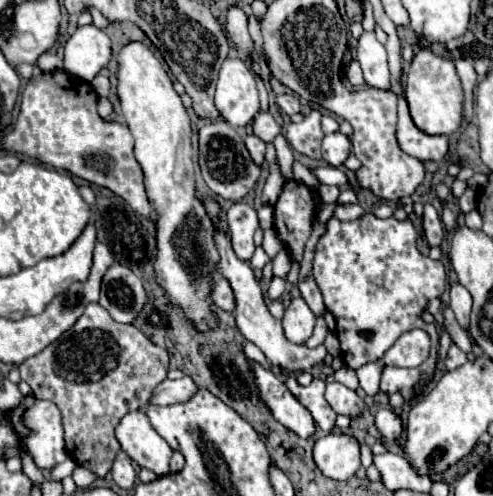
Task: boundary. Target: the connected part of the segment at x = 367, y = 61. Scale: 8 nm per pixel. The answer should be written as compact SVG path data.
M364 32L358 40L356 60L362 66L364 80L370 88L390 90L390 70L386 60L386 48L374 36L374 32Z

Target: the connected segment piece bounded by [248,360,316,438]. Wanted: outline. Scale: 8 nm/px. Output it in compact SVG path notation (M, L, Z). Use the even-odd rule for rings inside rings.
M248 360L248 364L254 372L258 396L268 406L272 416L284 428L292 430L300 438L312 436L314 426L316 426L314 420L312 420L312 414L296 400L296 396L292 396L292 392L288 392L284 380L276 372L266 370L264 366L260 366L254 360Z

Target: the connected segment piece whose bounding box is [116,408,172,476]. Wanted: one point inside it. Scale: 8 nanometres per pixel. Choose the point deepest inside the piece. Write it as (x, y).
(138, 439)

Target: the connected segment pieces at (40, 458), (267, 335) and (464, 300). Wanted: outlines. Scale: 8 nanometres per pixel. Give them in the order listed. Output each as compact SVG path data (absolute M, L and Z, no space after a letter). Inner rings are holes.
M26 396L16 412L20 414L20 422L22 422L22 426L16 428L16 434L20 436L24 448L32 454L38 468L52 470L56 464L60 464L60 462L64 462L68 458L66 444L64 444L62 416L60 416L60 410L58 410L58 406L54 402L38 400L34 396Z
M216 230L214 240L216 240L220 256L222 256L222 260L218 264L218 274L222 274L230 282L230 286L234 290L234 296L236 296L236 324L238 324L242 336L246 340L254 342L266 354L266 358L268 358L268 362L272 366L278 366L278 368L282 368L286 372L308 372L308 370L312 370L312 366L320 364L324 360L324 356L326 356L326 348L322 344L316 346L316 348L308 348L304 344L292 344L292 342L288 342L286 336L284 336L284 330L282 330L282 322L276 320L268 312L268 306L266 306L264 296L262 296L262 288L256 282L250 264L244 262L244 260L240 260L234 254L234 250L230 246L230 238L224 232Z
M454 282L450 286L450 308L454 310L454 316L462 328L468 328L470 320L470 308L472 308L472 296L470 292L460 284Z

